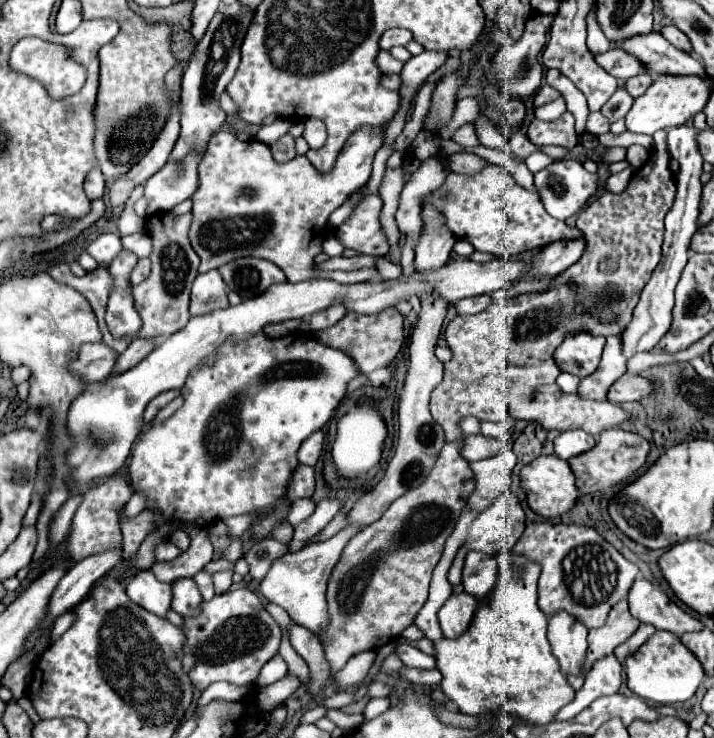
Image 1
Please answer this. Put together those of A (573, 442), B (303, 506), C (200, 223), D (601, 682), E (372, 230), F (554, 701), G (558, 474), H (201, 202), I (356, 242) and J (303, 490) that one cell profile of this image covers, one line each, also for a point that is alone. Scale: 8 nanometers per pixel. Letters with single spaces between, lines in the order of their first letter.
A
B
C H
D
E I
F
G
J

